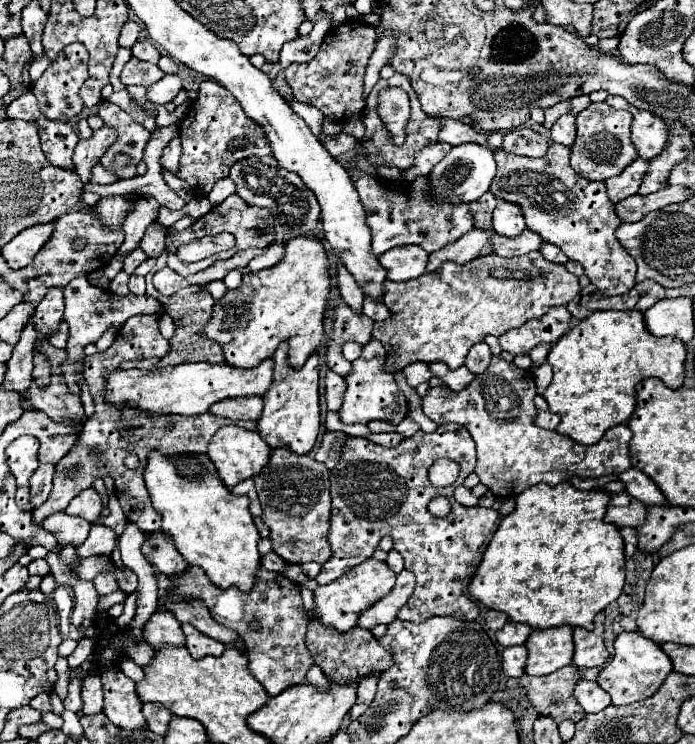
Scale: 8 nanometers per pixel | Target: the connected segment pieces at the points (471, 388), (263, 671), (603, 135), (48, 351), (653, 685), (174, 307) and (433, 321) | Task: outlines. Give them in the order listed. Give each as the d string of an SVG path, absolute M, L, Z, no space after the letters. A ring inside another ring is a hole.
M492 356L490 368L482 376L474 376L474 380L454 396L446 386L430 388L422 398L422 410L436 424L456 422L468 428L478 452L474 472L498 498L516 498L538 482L554 486L570 476L598 478L614 472L620 474L630 468L628 442L632 432L626 424L610 428L594 446L580 446L556 430L542 430L534 424L534 396L536 382L530 370L522 370L512 362L506 362L502 356Z
M264 568L258 570L258 590L256 592L256 620L258 620L258 628L250 628L250 616L246 620L240 622L228 622L220 616L214 616L220 624L224 624L226 628L232 628L234 632L240 634L240 638L244 640L246 648L248 648L248 668L252 672L252 676L266 688L268 696L278 696L280 692L284 692L290 686L298 686L298 684L306 684L306 672L308 668L314 664L306 644L304 644L304 636L306 636L306 626L308 626L308 618L304 606L302 606L302 598L300 598L300 586L290 582L288 578L276 574L276 572L268 572Z
M606 102L590 104L584 112L580 112L576 116L578 136L570 160L574 172L578 172L586 180L596 180L596 182L604 182L620 174L638 156L630 140L630 124L632 124L632 114L628 110L616 110Z
M48 342L40 344L40 352L50 358L52 362L52 384L46 388L38 388L38 384L32 384L22 396L32 402L36 410L42 410L48 414L48 418L56 422L74 422L76 434L82 432L82 426L86 422L84 408L80 404L80 398L74 396L68 388L66 382L62 380L62 370L60 366L66 362L66 352L54 348Z
M640 632L620 634L614 640L614 648L616 652L612 662L598 676L598 684L612 696L612 704L626 706L626 704L650 698L654 692L658 692L666 676L672 672L672 662L662 652L662 648L648 638L642 638Z
M151 281L146 283L146 294L156 298L164 304L166 314L174 320L176 332L170 338L170 352L164 358L150 358L150 360L132 360L132 362L122 362L120 368L140 368L140 370L156 370L156 368L166 368L166 366L176 366L176 364L186 364L186 362L212 362L212 364L222 364L224 354L222 348L208 338L200 336L198 330L208 322L210 310L214 300L210 300L210 294L206 292L204 286L186 286L178 290L176 294L168 296L161 295L154 287Z
M528 252L520 258L500 258L496 254L480 256L478 260L472 260L470 264L456 266L454 262L444 264L438 272L422 274L420 278L408 280L408 282L390 282L384 284L384 304L390 310L390 320L374 322L372 336L378 338L382 344L390 346L394 354L386 356L384 368L388 372L398 372L404 366L412 362L444 362L450 370L456 370L464 364L464 358L468 350L482 340L484 334L496 334L510 328L520 328L522 324L530 320L540 320L550 308L554 306L566 306L576 294L580 292L578 278L570 274L562 264L550 264L542 258L540 252ZM492 268L510 268L510 270L526 270L530 272L530 280L498 280L490 276Z

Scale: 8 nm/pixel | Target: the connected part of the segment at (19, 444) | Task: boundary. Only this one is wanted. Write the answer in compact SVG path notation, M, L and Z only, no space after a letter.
M21 436L18 440L14 440L8 448L6 448L6 456L8 456L8 466L10 472L16 478L18 490L16 490L16 504L22 510L32 510L30 508L30 490L28 490L28 478L30 474L34 474L34 470L38 468L38 458L36 452L39 449L39 440L32 436Z

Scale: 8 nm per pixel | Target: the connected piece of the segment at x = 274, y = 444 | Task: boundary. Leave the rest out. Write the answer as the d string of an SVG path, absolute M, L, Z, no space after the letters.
M288 342L280 344L274 358L274 380L272 386L266 390L264 398L264 412L258 418L258 434L268 442L272 450L276 448L290 448L294 454L308 454L320 430L320 408L318 408L318 356L312 354L302 368L290 368L288 364Z

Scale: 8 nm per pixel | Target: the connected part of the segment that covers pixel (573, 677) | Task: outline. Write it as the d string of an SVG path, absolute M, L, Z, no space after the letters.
M564 666L564 668L560 668L560 670L556 670L554 674L548 674L548 676L524 674L519 678L519 685L526 690L530 704L536 708L536 712L540 716L554 716L554 720L558 720L558 724L562 720L578 722L586 716L586 712L582 710L582 706L574 698L574 688L576 688L578 682L580 682L580 672L574 666Z

